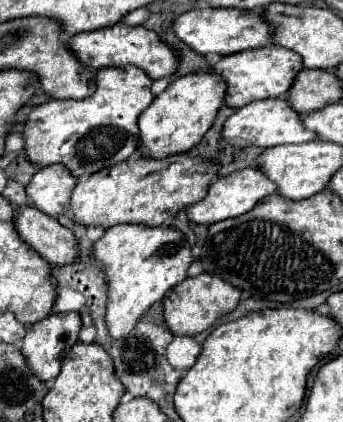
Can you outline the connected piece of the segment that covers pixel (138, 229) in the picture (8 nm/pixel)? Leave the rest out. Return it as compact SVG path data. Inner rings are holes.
M112 226L94 242L92 260L102 264L108 284L106 328L114 340L120 340L130 334L152 304L162 300L172 286L186 278L192 252L184 236L174 228L158 226L154 230L142 230L142 226Z

